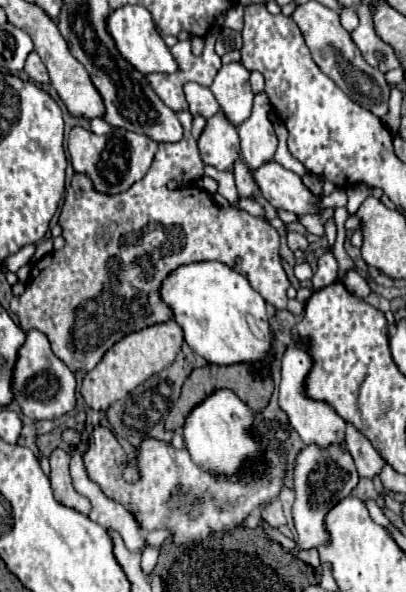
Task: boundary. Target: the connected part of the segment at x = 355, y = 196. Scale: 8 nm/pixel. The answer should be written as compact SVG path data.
M357 184L354 186L354 189L353 186L349 186L347 188L346 193L348 196L348 203L346 205L346 208L350 216L356 214L362 202L368 197L368 196L362 196L362 193L366 191L369 194L372 193L372 189L367 187L365 184Z

